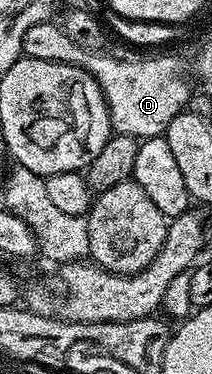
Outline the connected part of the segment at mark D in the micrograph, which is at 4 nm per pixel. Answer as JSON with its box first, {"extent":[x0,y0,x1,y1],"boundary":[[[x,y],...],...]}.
{"extent":[22,21,190,141],"boundary":[[[54,21],[32,25],[24,33],[22,50],[31,59],[76,65],[93,75],[106,95],[110,126],[115,135],[127,135],[139,141],[157,139],[165,136],[172,117],[187,110],[190,83],[181,61],[174,55],[158,55],[155,59],[117,59],[102,51],[80,49],[80,45],[75,45],[68,33]]]}

